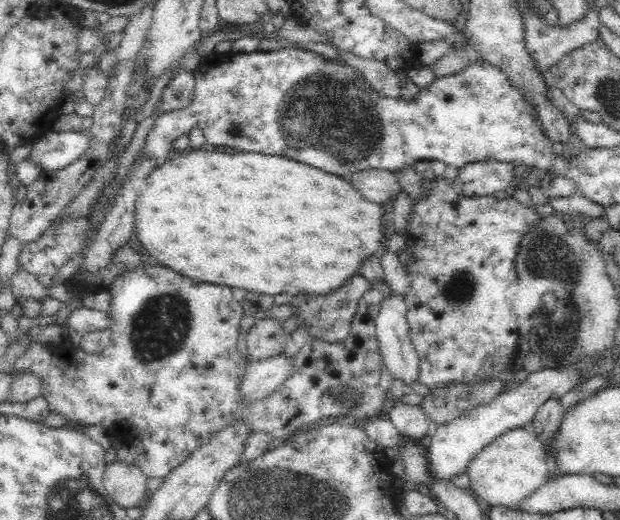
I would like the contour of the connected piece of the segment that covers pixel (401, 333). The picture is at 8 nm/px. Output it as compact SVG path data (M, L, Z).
M391 292L387 296L383 295L379 303L379 315L374 318L374 322L377 342L379 342L386 368L394 378L402 379L405 383L412 385L413 382L418 381L419 362L415 354L415 346L410 342L406 311L407 306L403 297Z

